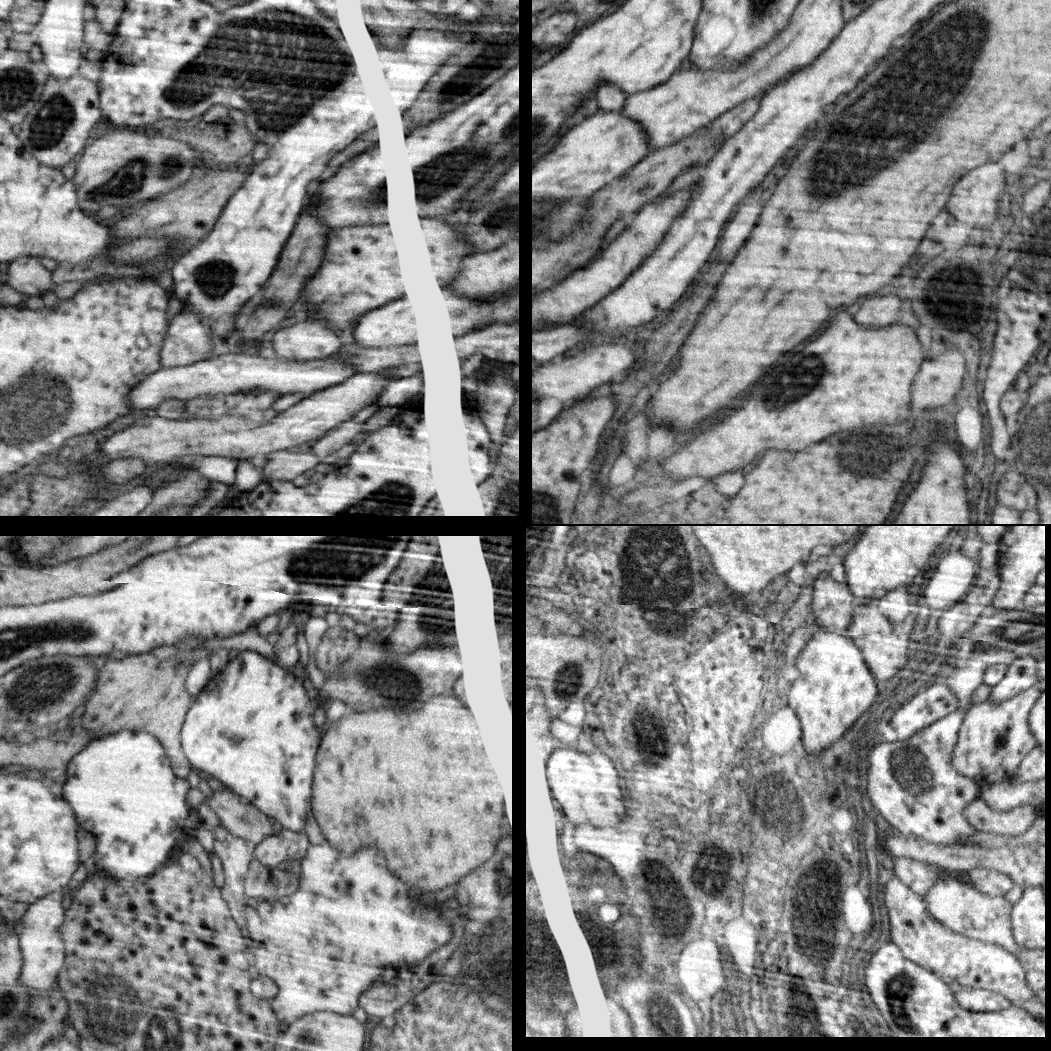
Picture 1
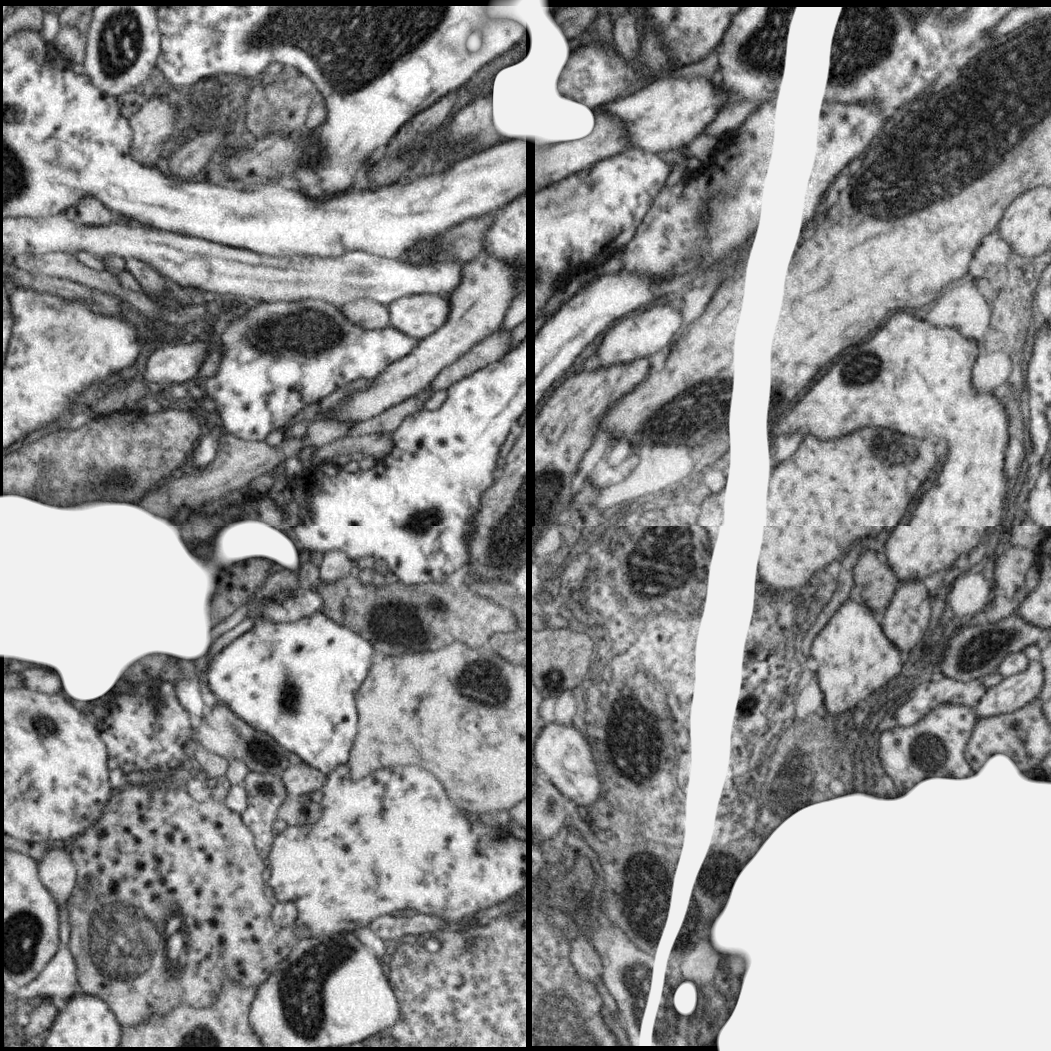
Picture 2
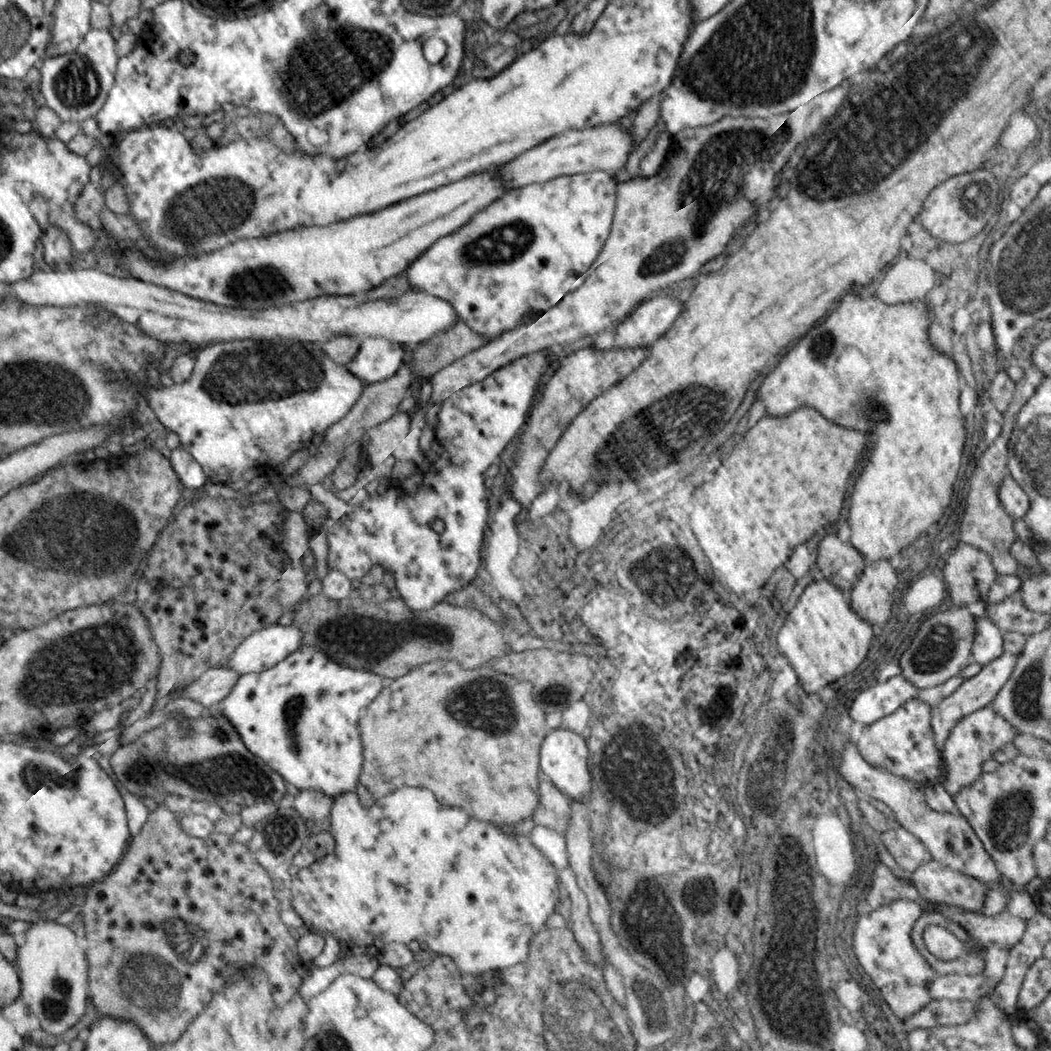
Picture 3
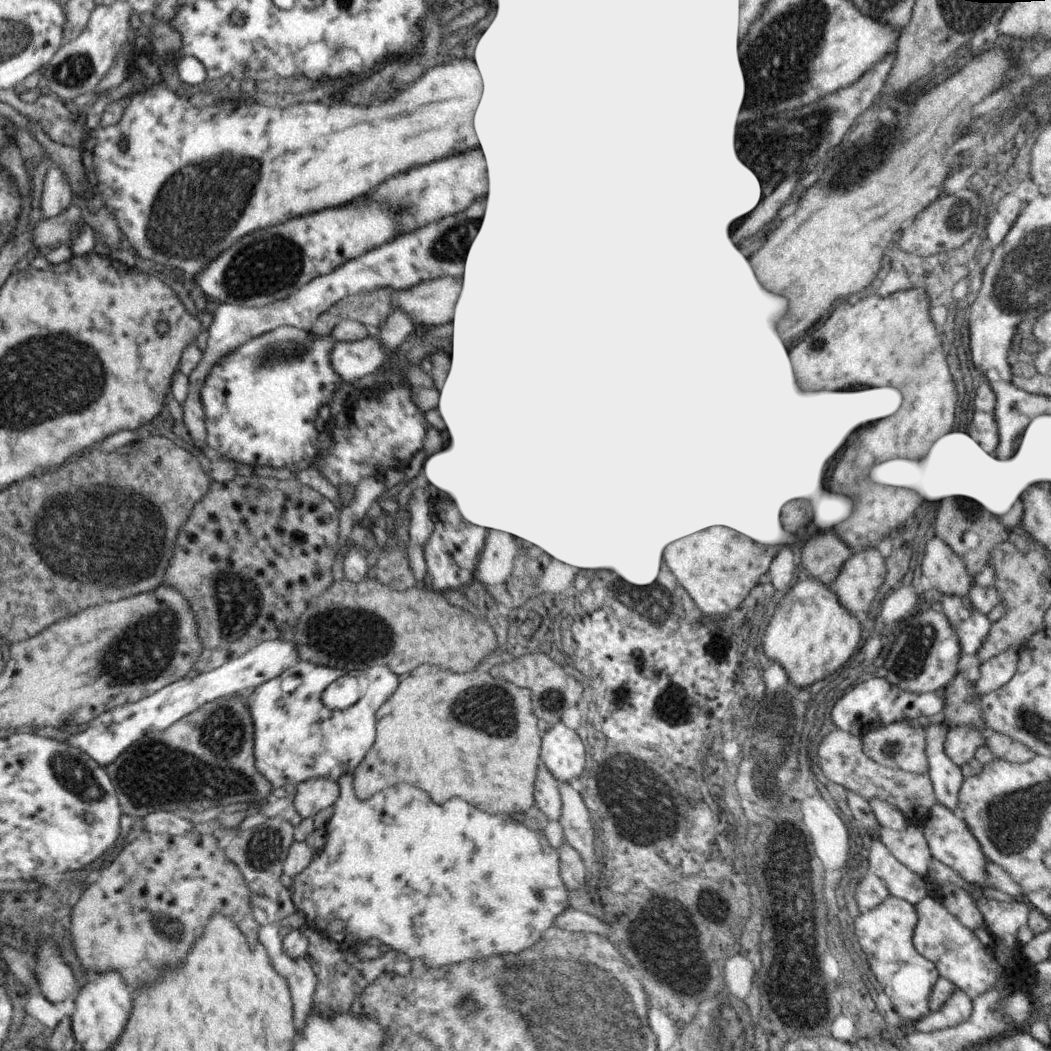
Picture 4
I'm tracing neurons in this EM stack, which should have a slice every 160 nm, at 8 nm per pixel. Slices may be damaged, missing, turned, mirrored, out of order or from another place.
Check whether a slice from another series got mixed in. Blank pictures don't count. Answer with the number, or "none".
none

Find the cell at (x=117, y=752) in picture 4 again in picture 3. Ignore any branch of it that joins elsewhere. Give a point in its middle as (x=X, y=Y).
(x=266, y=648)

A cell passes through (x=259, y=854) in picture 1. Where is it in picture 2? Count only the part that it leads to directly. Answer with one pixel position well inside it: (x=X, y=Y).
(x=300, y=779)

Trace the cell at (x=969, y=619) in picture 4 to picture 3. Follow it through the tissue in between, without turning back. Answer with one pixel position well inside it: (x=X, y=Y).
(x=989, y=645)

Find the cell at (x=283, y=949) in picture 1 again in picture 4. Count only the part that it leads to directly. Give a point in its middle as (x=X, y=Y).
(x=453, y=886)

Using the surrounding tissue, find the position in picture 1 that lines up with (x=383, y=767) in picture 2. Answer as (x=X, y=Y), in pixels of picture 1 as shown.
(x=352, y=825)

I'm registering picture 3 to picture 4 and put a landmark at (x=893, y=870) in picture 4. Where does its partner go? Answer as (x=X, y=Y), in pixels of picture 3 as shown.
(x=891, y=860)

